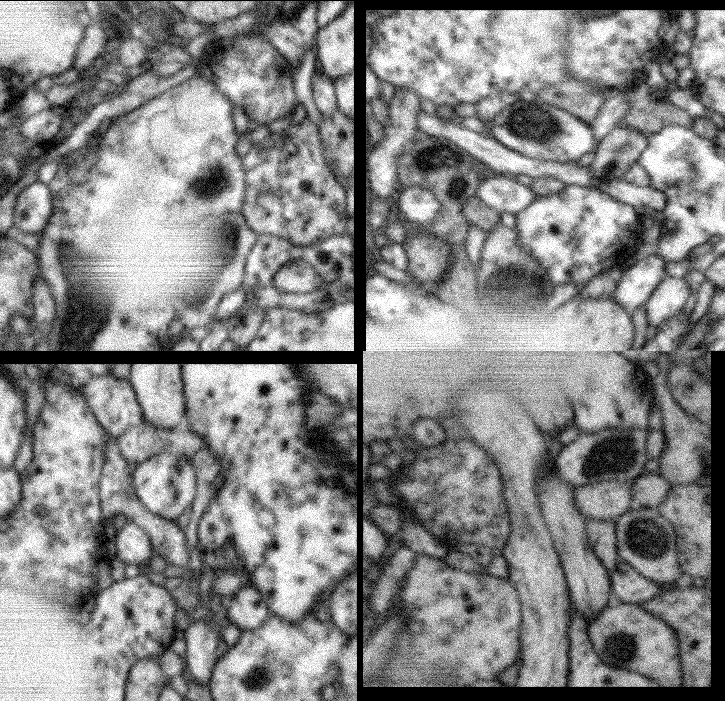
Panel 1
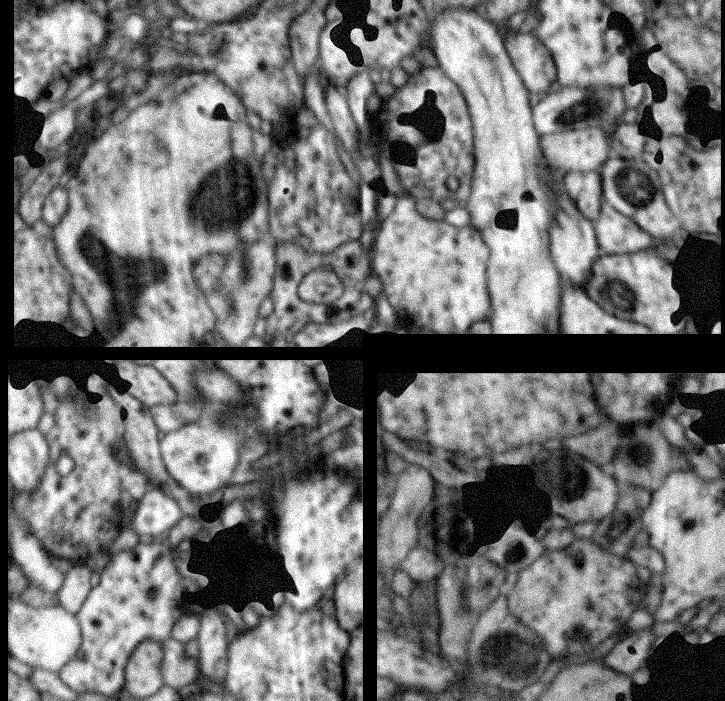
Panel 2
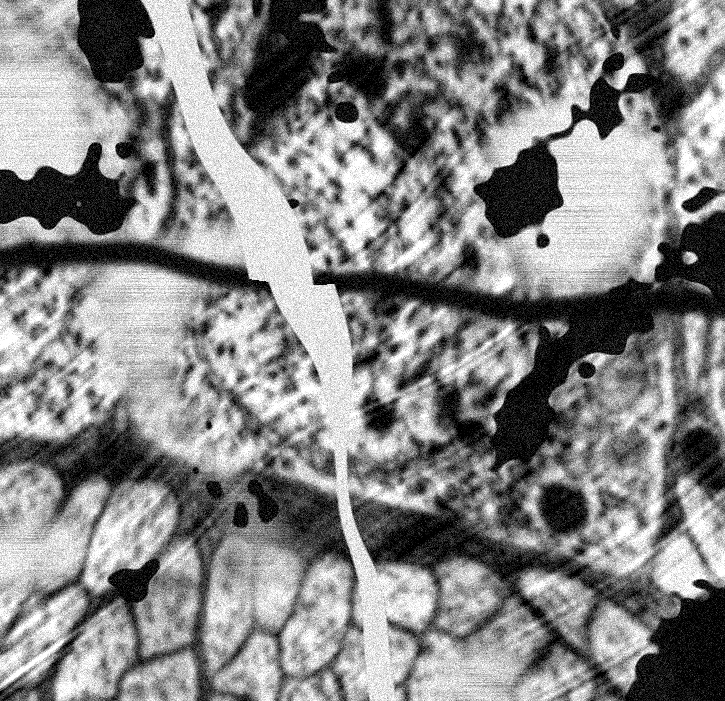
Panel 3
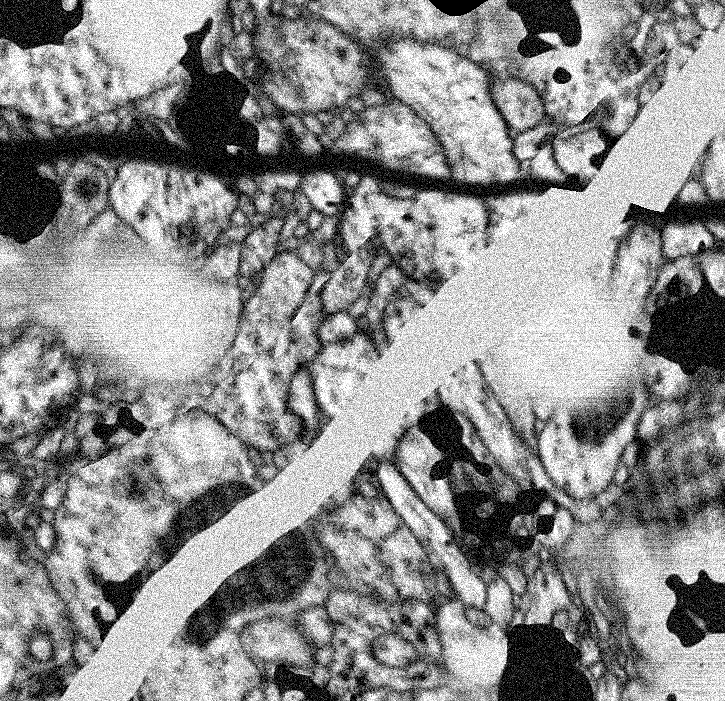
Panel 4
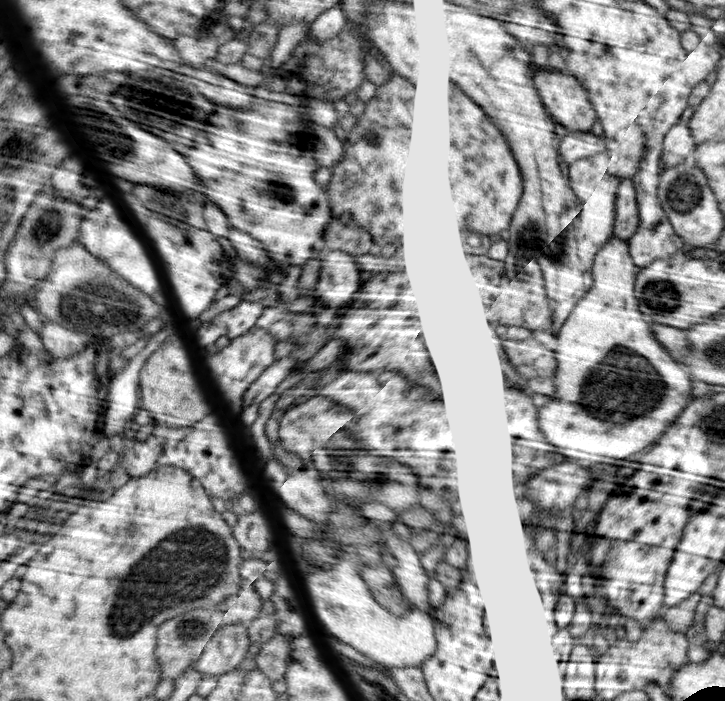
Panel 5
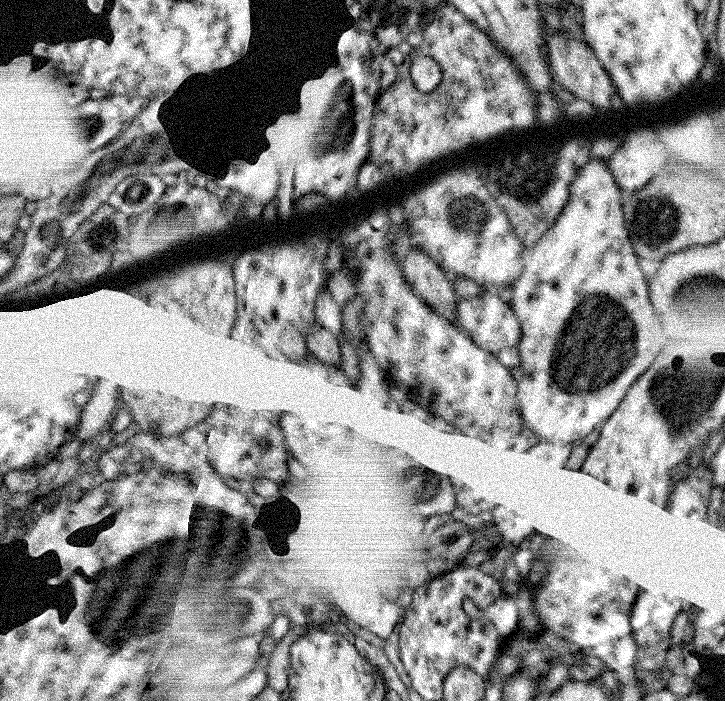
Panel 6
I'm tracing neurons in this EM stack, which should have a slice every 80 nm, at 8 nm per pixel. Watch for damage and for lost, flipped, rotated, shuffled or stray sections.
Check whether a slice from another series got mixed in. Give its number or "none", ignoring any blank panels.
3

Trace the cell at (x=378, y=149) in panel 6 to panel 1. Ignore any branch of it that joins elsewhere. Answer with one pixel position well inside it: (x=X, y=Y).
(x=458, y=491)

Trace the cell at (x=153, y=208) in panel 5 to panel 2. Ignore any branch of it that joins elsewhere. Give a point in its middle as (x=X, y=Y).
(x=618, y=530)

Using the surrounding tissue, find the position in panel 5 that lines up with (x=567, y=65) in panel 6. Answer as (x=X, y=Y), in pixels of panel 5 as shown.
(x=554, y=106)

